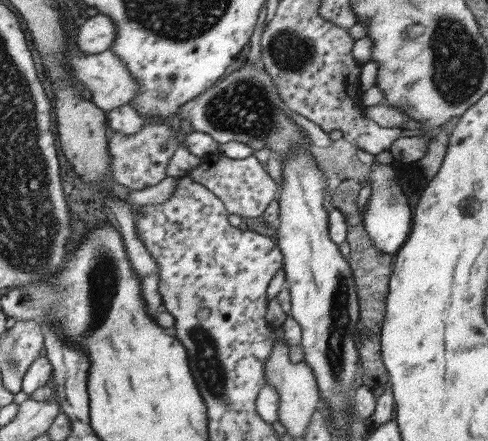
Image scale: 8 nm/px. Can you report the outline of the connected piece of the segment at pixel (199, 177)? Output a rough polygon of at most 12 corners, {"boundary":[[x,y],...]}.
{"boundary":[[221,156],[186,174],[241,218],[264,216],[280,187],[257,157]]}

